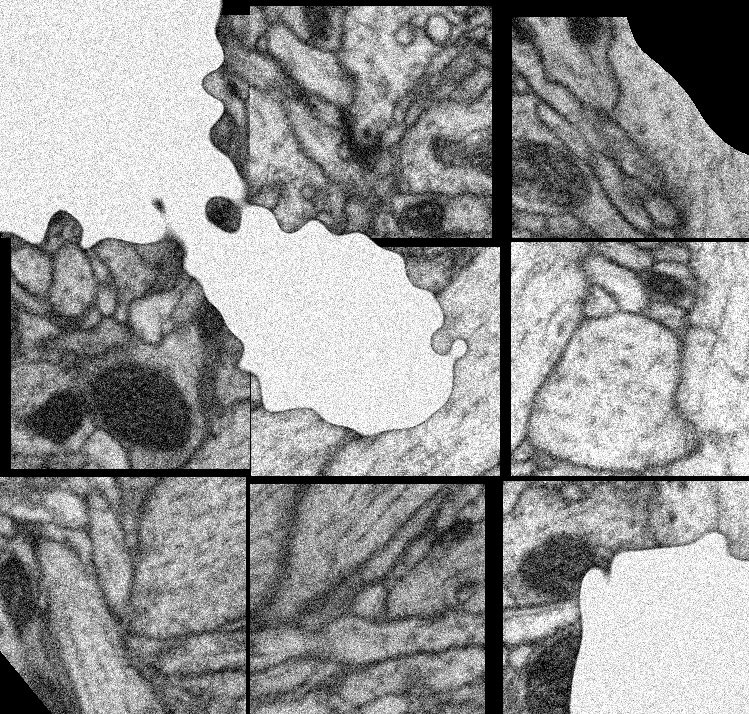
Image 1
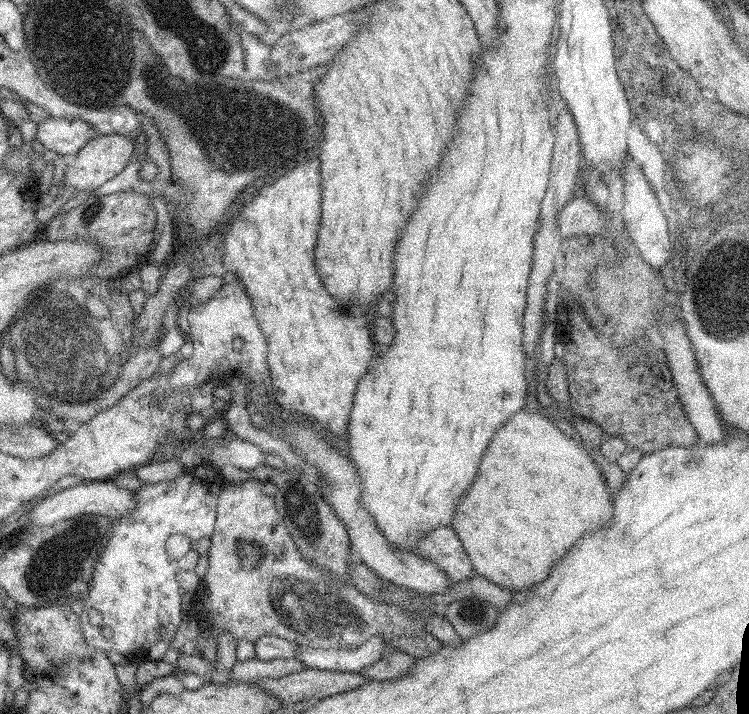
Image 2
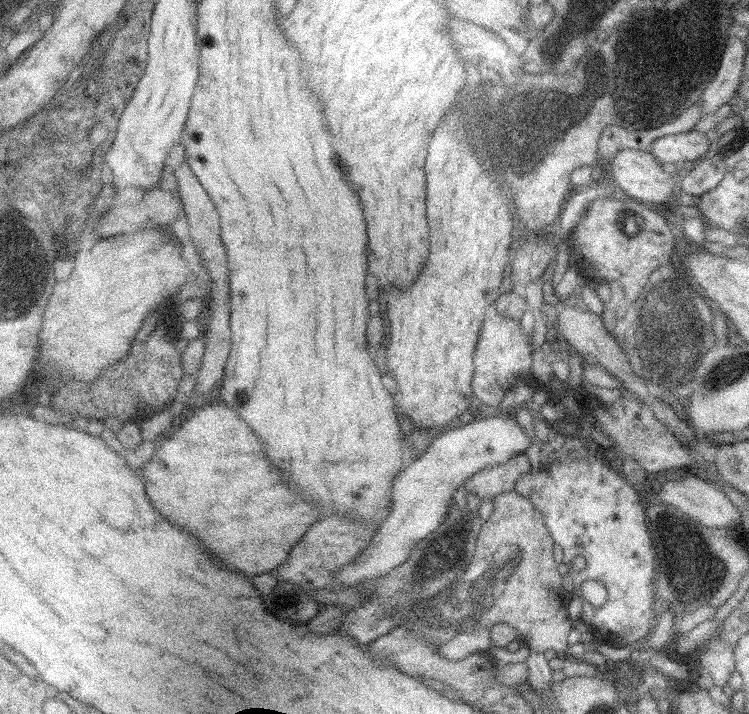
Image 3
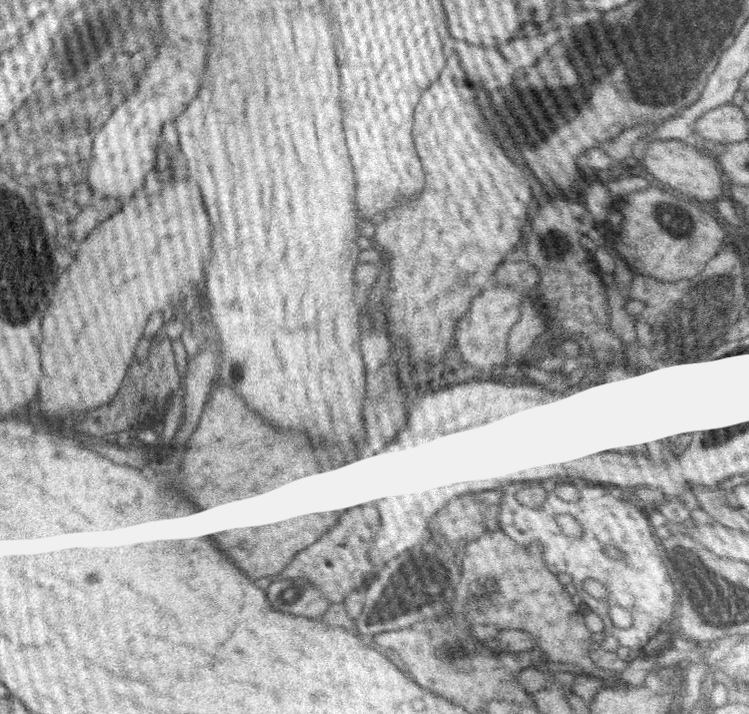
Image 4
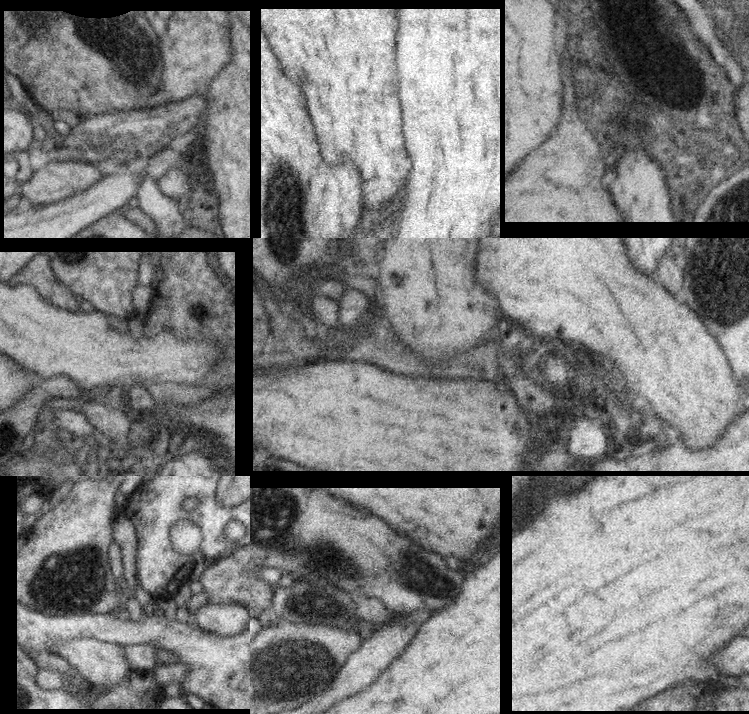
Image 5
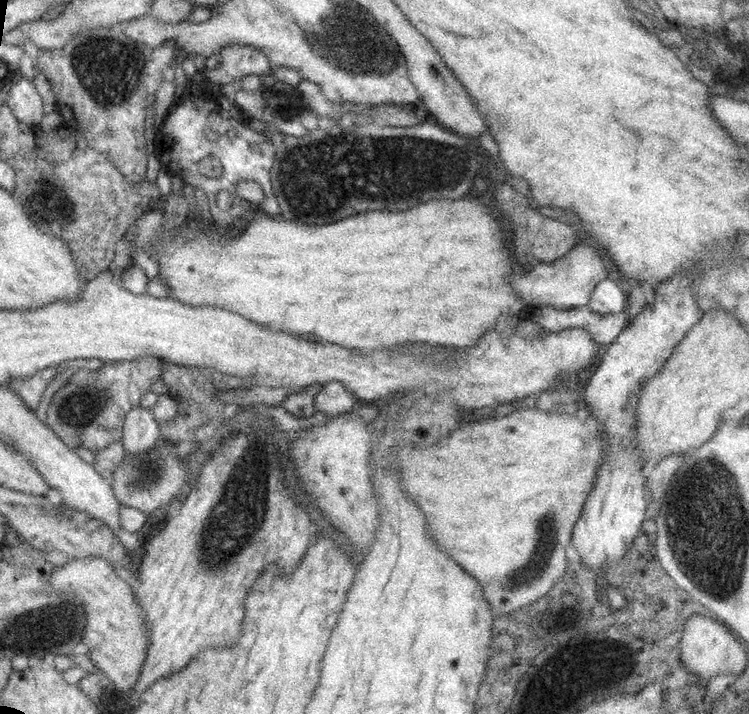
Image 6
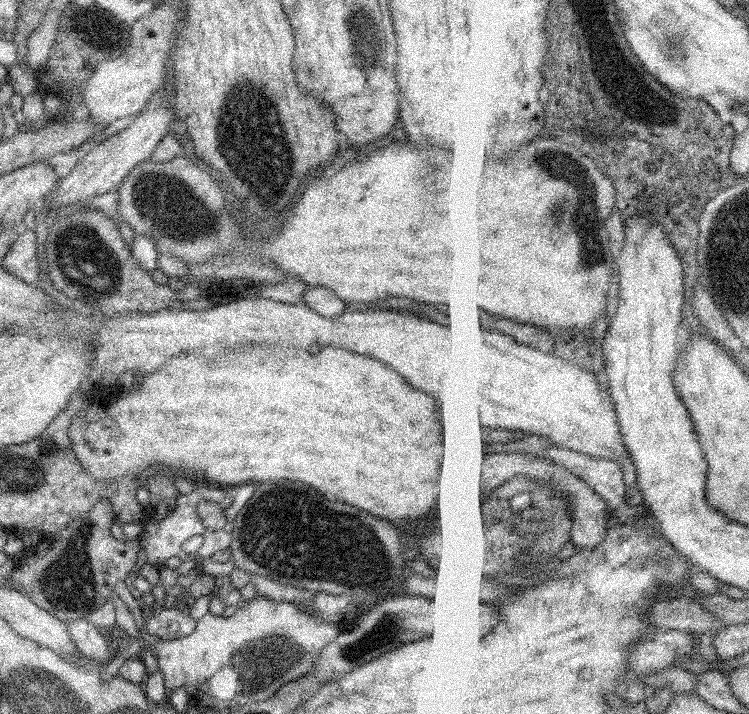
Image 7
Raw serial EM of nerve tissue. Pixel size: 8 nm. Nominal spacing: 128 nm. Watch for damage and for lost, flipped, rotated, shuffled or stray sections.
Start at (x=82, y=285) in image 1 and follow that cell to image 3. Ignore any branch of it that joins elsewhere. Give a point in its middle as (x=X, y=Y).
(x=636, y=172)

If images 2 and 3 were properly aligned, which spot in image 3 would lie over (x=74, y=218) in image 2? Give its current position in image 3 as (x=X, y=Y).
(x=646, y=222)

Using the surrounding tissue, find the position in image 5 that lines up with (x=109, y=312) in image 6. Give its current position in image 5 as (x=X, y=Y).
(x=89, y=361)

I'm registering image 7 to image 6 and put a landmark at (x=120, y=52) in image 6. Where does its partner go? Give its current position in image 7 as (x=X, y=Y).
(x=79, y=604)

